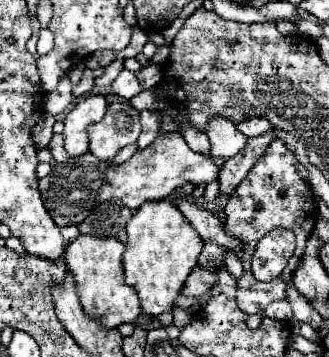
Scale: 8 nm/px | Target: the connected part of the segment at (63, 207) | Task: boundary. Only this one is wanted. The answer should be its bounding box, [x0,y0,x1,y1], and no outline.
[40,132,218,226]

